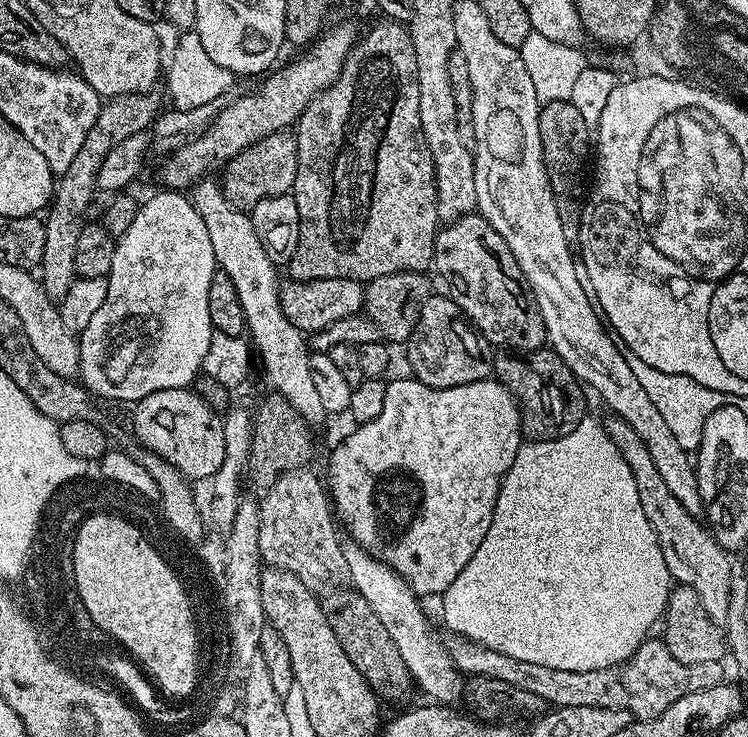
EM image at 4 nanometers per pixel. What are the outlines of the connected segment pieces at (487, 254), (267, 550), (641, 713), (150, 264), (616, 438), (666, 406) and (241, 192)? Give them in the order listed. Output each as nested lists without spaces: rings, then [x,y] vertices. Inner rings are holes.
[[[479,213],[445,223],[437,231],[432,263],[434,272],[448,283],[447,295],[489,344],[518,352],[545,347],[548,335],[538,302],[534,302],[534,294],[514,254],[510,254],[510,246]]]
[[[307,467],[282,473],[259,501],[261,530],[260,555],[265,565],[294,574],[302,586],[317,594],[333,592],[349,583],[344,544],[336,533],[334,515],[325,483]]]
[[[456,638],[450,655],[456,661],[461,673],[474,676],[498,678],[498,682],[510,682],[510,686],[518,686],[518,690],[530,690],[530,694],[538,694],[545,705],[552,708],[566,706],[594,706],[595,708],[613,708],[627,712],[629,717],[638,720],[653,720],[674,706],[678,698],[690,694],[694,690],[705,687],[703,664],[683,664],[670,654],[663,639],[649,638],[640,645],[640,649],[615,668],[599,668],[598,670],[554,670],[550,666],[538,666],[538,662],[522,662],[510,658],[498,650],[490,650],[484,644],[475,644],[467,638]]]
[[[160,190],[157,196],[152,196],[148,201],[140,204],[138,214],[134,222],[130,222],[130,230],[126,230],[116,240],[114,250],[114,262],[108,271],[106,298],[102,306],[98,306],[98,311],[94,313],[94,318],[90,318],[86,330],[78,333],[78,343],[80,346],[80,371],[78,380],[91,393],[93,397],[105,396],[108,400],[129,400],[135,402],[146,398],[146,394],[157,392],[158,390],[170,390],[171,388],[187,388],[193,382],[196,375],[202,372],[203,360],[207,356],[207,351],[211,349],[211,338],[214,333],[210,322],[210,306],[206,302],[206,297],[210,290],[210,278],[218,271],[214,246],[210,246],[210,233],[206,231],[206,222],[199,216],[198,210],[192,204],[191,199],[180,190]]]
[[[609,415],[607,419],[603,421],[606,434],[610,442],[618,446],[622,458],[626,458],[626,466],[630,466],[642,514],[646,514],[650,526],[654,526],[654,534],[658,534],[658,546],[662,546],[662,558],[666,558],[666,566],[673,581],[690,586],[708,617],[718,626],[724,625],[729,607],[732,566],[729,553],[719,548],[707,527],[697,517],[691,516],[686,506],[682,506],[682,502],[674,498],[674,494],[670,494],[666,482],[662,482],[662,477],[654,466],[654,458],[650,458],[650,450],[646,450],[642,438],[634,434],[634,426],[630,426],[620,416]]]
[[[620,344],[620,352],[628,357],[630,370],[634,370],[638,382],[642,382],[642,390],[650,394],[650,402],[658,406],[658,411],[662,413],[666,426],[670,426],[670,431],[673,432],[674,439],[678,441],[678,446],[682,446],[689,454],[695,453],[700,447],[706,418],[710,418],[712,411],[718,407],[717,401],[712,401],[715,400],[714,394],[709,388],[704,388],[698,382],[694,382],[694,378],[689,378],[686,374],[666,374],[663,370],[657,370],[655,365],[642,362],[641,356],[634,354],[630,346]]]
[[[291,131],[275,132],[223,165],[222,187],[229,202],[236,208],[250,210],[262,202],[262,198],[289,195],[298,174],[298,142]]]

